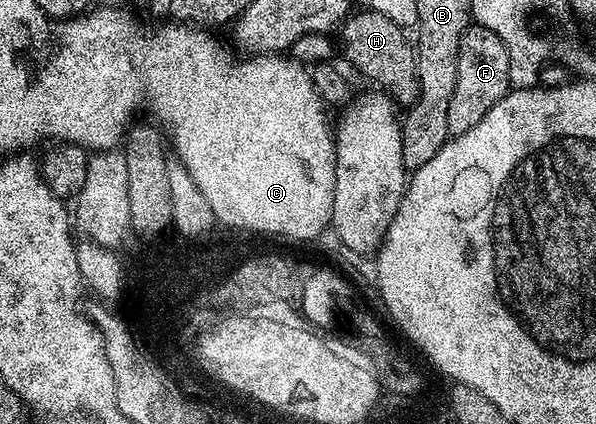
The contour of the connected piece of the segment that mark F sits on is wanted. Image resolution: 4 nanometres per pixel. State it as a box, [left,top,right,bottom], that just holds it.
[448,24,511,135]

